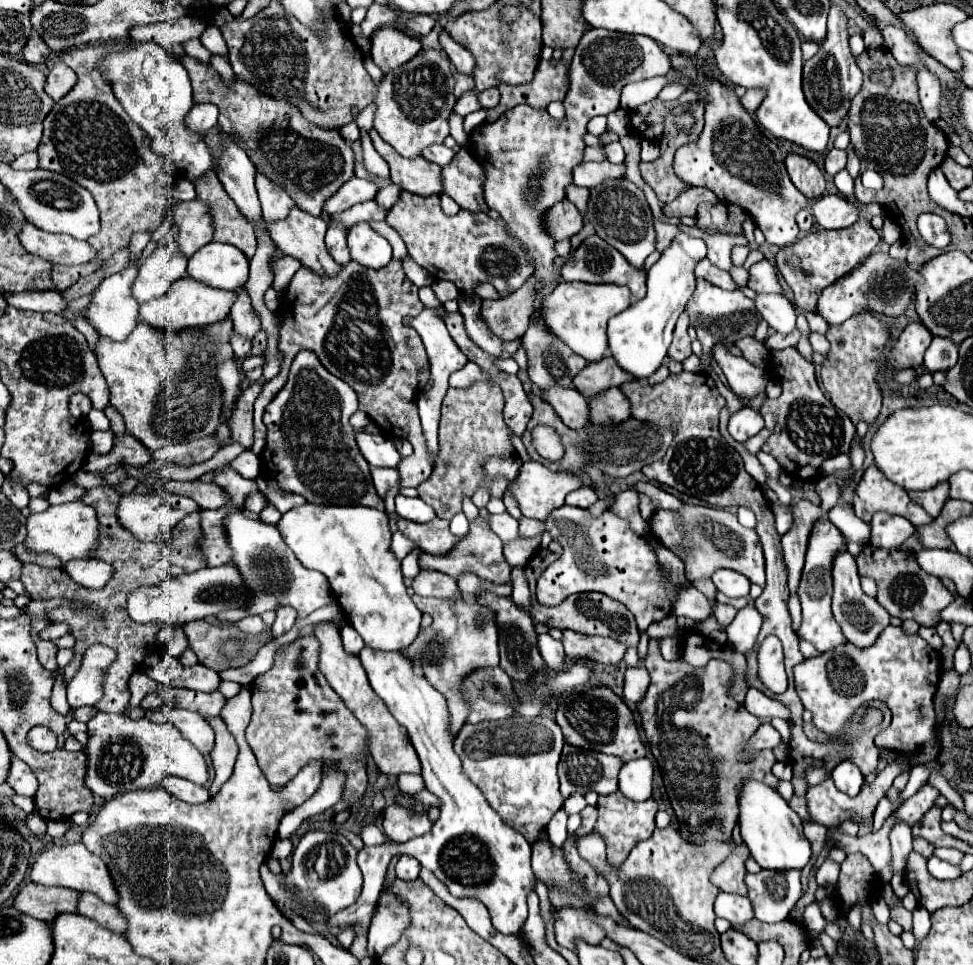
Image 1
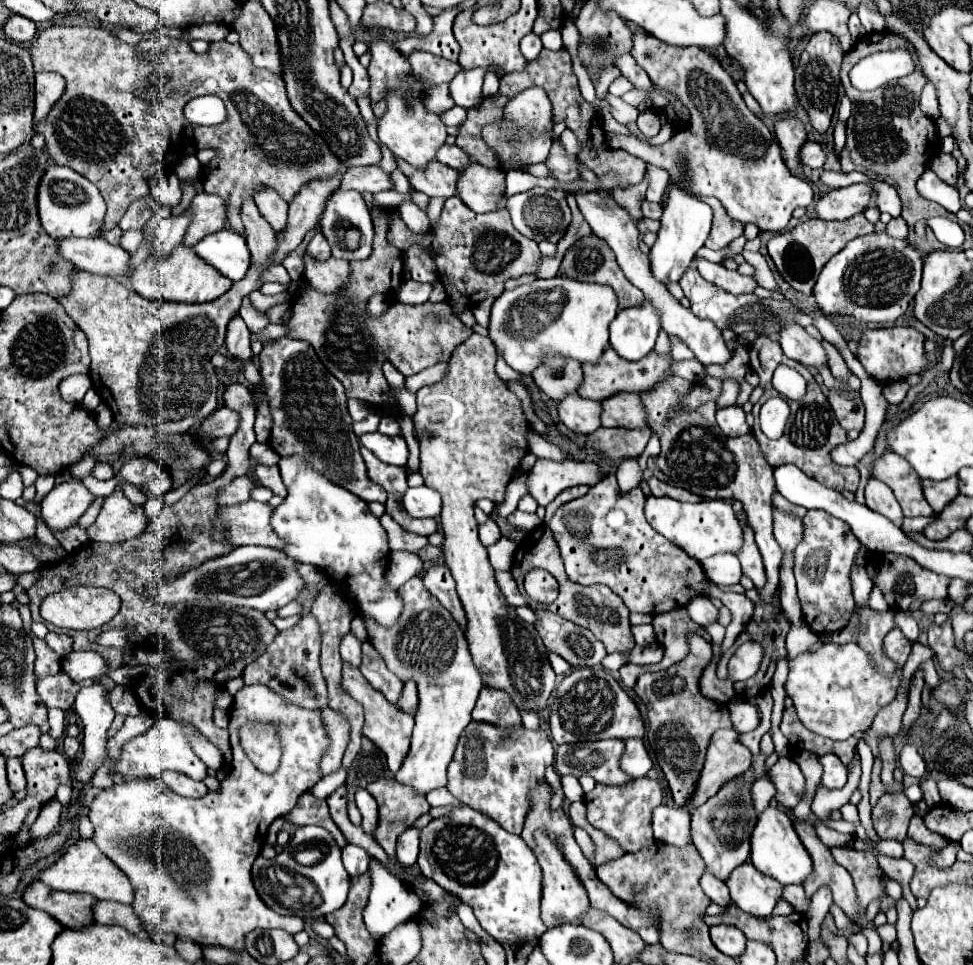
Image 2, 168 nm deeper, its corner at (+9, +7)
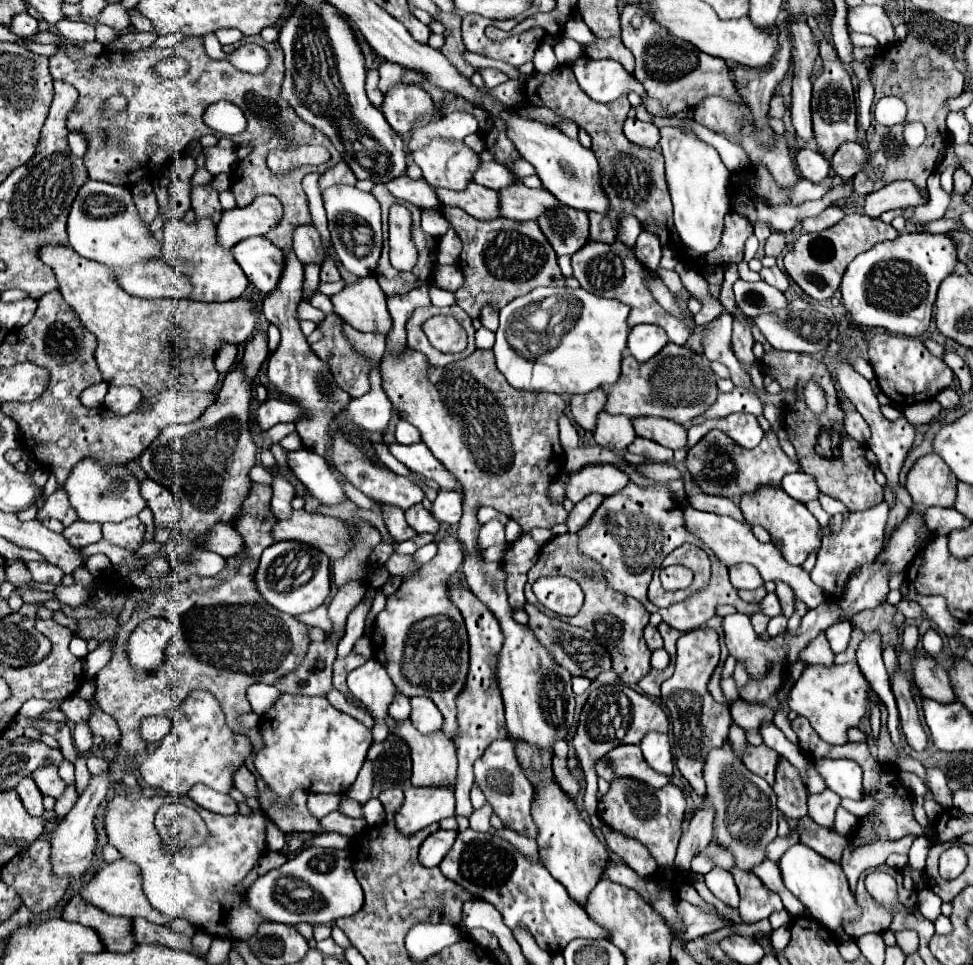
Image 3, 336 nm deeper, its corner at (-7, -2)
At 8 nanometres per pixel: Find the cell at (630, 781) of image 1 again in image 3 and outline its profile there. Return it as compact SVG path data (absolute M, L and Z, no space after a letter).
M646 734L644 742L640 742L640 748L652 770L666 776L672 774L674 762L672 762L672 752L670 752L670 740L666 734Z

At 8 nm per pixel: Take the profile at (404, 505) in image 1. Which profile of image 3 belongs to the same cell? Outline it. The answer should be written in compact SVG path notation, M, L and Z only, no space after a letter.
M440 490L436 500L432 502L430 512L438 522L446 522L450 526L456 526L462 516L462 496L454 490Z

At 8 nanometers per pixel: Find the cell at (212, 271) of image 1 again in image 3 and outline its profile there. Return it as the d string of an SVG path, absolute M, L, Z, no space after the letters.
M264 236L248 238L232 246L232 254L238 266L260 292L268 294L276 288L284 266L284 254Z

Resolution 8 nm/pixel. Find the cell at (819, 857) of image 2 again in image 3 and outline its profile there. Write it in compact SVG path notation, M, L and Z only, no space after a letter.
M804 816L800 820L798 832L800 832L800 842L802 844L810 846L812 850L816 850L818 854L822 854L824 858L840 864L842 852L846 848L846 838L844 836L836 834L830 828L818 826L810 816Z

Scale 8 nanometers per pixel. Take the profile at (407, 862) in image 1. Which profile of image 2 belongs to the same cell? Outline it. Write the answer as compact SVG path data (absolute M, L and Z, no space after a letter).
M410 827L410 829L406 829L406 831L398 837L396 853L398 853L398 861L400 861L402 865L410 867L410 865L416 863L418 843L420 843L420 829L418 829L418 827Z

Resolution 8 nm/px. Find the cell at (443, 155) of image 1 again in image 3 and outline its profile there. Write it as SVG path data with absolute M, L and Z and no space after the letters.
M480 162L474 174L474 182L478 182L480 186L500 190L500 188L514 184L514 176L498 162Z

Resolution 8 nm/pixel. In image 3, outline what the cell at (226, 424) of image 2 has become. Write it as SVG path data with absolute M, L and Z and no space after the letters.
M268 400L252 416L252 424L258 430L268 430L280 422L294 422L302 410L284 400Z

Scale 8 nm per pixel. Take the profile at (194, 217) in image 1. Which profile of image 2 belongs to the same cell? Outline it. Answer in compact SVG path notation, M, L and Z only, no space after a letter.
M196 193L188 211L194 215L194 221L184 237L184 245L188 247L194 247L206 235L226 227L226 203L218 195Z

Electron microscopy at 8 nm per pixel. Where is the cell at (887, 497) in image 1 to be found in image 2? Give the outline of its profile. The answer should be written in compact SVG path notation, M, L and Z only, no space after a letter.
M888 451L876 459L872 465L872 477L880 477L880 481L884 481L894 491L904 517L934 513L922 493L922 479L898 453Z

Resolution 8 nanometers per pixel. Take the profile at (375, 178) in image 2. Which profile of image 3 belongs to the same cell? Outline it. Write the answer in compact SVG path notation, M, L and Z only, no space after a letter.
M406 174L392 180L392 182L388 182L386 188L394 198L406 200L406 202L418 206L418 208L434 208L434 206L440 204L434 190L432 190L432 186L428 186L428 182L412 180Z

